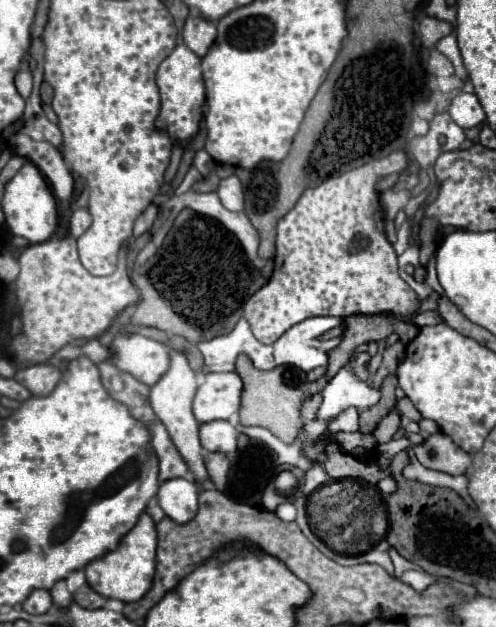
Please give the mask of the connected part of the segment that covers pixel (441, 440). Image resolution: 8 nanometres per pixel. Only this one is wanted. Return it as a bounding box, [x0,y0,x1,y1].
[414,432,472,476]

